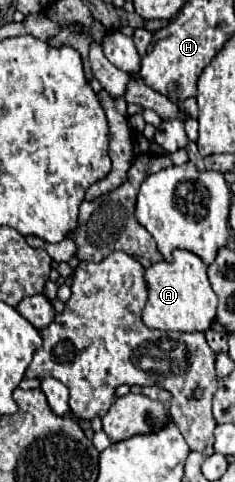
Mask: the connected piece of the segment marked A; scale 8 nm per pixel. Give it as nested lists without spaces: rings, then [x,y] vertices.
[[[174,251],[174,263],[160,261],[148,267],[148,301],[142,311],[144,325],[160,331],[206,331],[216,315],[216,293],[212,291],[206,269],[208,265],[188,251]]]

